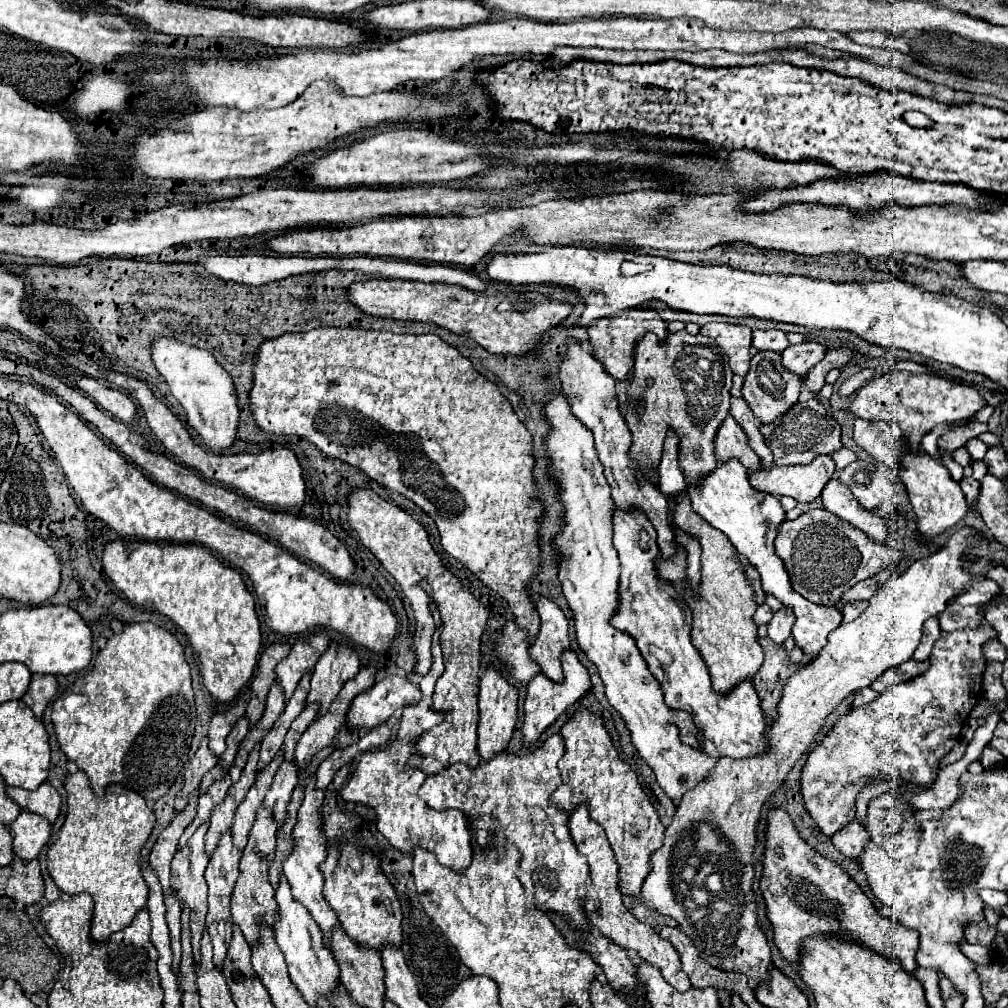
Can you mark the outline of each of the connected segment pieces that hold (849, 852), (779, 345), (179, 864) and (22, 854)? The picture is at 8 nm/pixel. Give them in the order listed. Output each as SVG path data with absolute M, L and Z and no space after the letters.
M854 819L848 827L844 827L842 831L838 831L832 837L832 843L838 851L842 851L846 857L850 859L860 859L864 847L868 845L868 833L858 825L858 821Z
M754 331L752 333L752 345L758 351L776 351L782 353L790 343L786 339L786 333L782 331Z
M202 823L196 833L188 839L188 843L176 851L172 859L172 887L178 891L176 897L180 903L186 903L190 907L190 931L192 931L192 947L194 947L194 961L200 961L200 937L202 929L206 927L206 879L204 879L204 869L208 865L208 855L204 851L204 835L208 831L208 823Z
M22 811L18 819L10 825L10 833L14 837L14 853L20 859L36 859L40 849L48 843L50 839L50 823L34 813Z

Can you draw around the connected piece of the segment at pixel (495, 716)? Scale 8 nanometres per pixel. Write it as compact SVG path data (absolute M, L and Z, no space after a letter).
M490 665L480 679L480 693L478 693L478 755L482 761L488 761L496 753L502 753L512 739L514 725L518 719L518 691Z

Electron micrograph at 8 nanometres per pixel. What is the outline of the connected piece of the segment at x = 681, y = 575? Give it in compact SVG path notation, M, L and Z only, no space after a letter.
M686 493L674 495L674 503L676 503L676 507L674 507L672 523L680 531L684 531L700 541L702 581L698 585L698 591L690 589L690 585L686 581L686 549L680 543L676 543L678 549L676 549L674 557L670 557L670 559L656 557L656 561L654 561L656 575L662 581L668 581L676 589L676 593L684 599L684 603L692 609L692 617L694 617L692 643L700 651L700 657L704 659L704 663L710 671L714 691L726 693L740 681L752 679L752 675L760 669L760 665L764 661L762 647L756 641L758 625L752 621L752 615L758 605L754 603L752 587L744 573L744 563L742 563L740 555L736 553L736 549L728 543L726 535L722 531L712 529L712 525L704 523L704 519L700 519L692 511L692 505L690 505L690 499Z

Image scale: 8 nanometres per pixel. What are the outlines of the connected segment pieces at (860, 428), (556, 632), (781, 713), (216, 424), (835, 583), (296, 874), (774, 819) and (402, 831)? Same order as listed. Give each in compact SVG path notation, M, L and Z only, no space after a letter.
M856 419L854 441L876 461L884 463L888 469L896 471L896 467L900 467L900 453L904 453L902 445L904 439L896 423Z
M546 597L536 599L536 609L542 619L542 629L534 645L528 647L528 653L530 653L530 659L540 665L540 671L548 679L552 679L554 683L560 683L564 681L560 657L562 657L562 651L570 649L568 619L562 613L562 609Z
M970 527L956 531L950 537L946 549L940 549L926 559L914 561L906 573L890 579L886 585L880 587L880 591L870 599L868 609L856 621L836 627L828 635L828 643L816 659L812 659L808 665L800 667L794 675L788 677L776 707L778 715L776 719L772 719L768 731L764 733L768 737L768 751L764 751L764 755L744 759L720 757L714 765L714 771L710 771L708 779L702 779L692 791L688 791L680 799L672 823L666 827L662 847L652 853L652 871L642 885L642 903L650 911L676 919L678 927L698 949L698 955L712 967L722 971L744 973L752 991L768 983L772 955L766 937L756 921L756 901L752 893L752 851L756 845L756 823L760 819L764 801L782 785L792 765L810 747L810 743L814 743L816 733L822 729L832 709L850 693L870 687L870 683L884 669L896 667L912 659L914 649L922 637L924 621L942 613L946 609L946 603L960 595L972 581L982 581L990 567L990 545L986 539L982 539L982 535L978 535Z
M158 337L148 345L150 357L158 373L166 379L172 395L184 407L188 425L204 439L212 451L228 449L236 439L238 405L236 389L230 375L222 367L212 367L212 353L172 337Z
M812 509L794 521L784 521L774 545L776 555L784 561L792 587L808 601L826 607L838 605L840 595L858 581L874 577L880 569L896 565L902 559L902 551L868 539L860 529L854 529L826 509Z
M312 777L312 781L306 785L304 789L304 803L298 809L298 821L292 829L292 839L294 845L290 849L290 855L284 861L284 875L288 877L288 883L292 887L292 895L298 903L302 903L310 915L314 917L314 921L320 925L322 933L324 933L324 945L328 945L328 939L332 935L332 929L336 925L340 925L336 913L332 911L332 907L326 903L324 895L322 895L322 887L324 887L324 877L320 873L320 863L326 859L326 847L324 847L324 831L322 831L322 817L318 813L320 805L324 799L324 789L316 787L316 779Z
M784 807L770 809L766 823L760 891L766 903L766 917L774 929L774 943L788 961L798 961L800 943L804 937L836 931L848 939L858 939L858 943L864 943L884 957L898 959L906 971L918 967L914 959L918 951L918 931L904 927L894 917L878 915L872 901L840 865L820 857L818 851L812 851L812 847L800 839Z
M438 627L434 637L432 637L434 665L420 681L420 691L422 691L420 703L408 705L404 709L398 735L396 735L396 739L390 745L380 747L376 751L368 751L368 753L362 755L362 759L360 759L356 771L352 773L350 781L346 783L346 787L342 787L340 797L346 803L358 803L358 805L372 807L376 811L376 827L378 827L378 831L400 853L412 855L416 847L422 847L422 849L434 853L440 865L444 865L444 867L448 867L448 869L452 869L456 873L464 873L468 869L468 865L472 863L470 833L468 833L468 823L464 821L466 817L460 811L456 811L456 809L434 811L428 805L424 805L418 799L418 789L420 789L420 785L424 781L424 773L418 771L416 767L414 769L406 769L406 763L408 763L408 757L412 755L416 739L424 731L428 731L430 727L434 727L436 723L440 723L444 719L442 713L432 711L434 685L436 685L436 679L444 671L442 651L440 651L440 641L438 641L440 631L442 629Z

